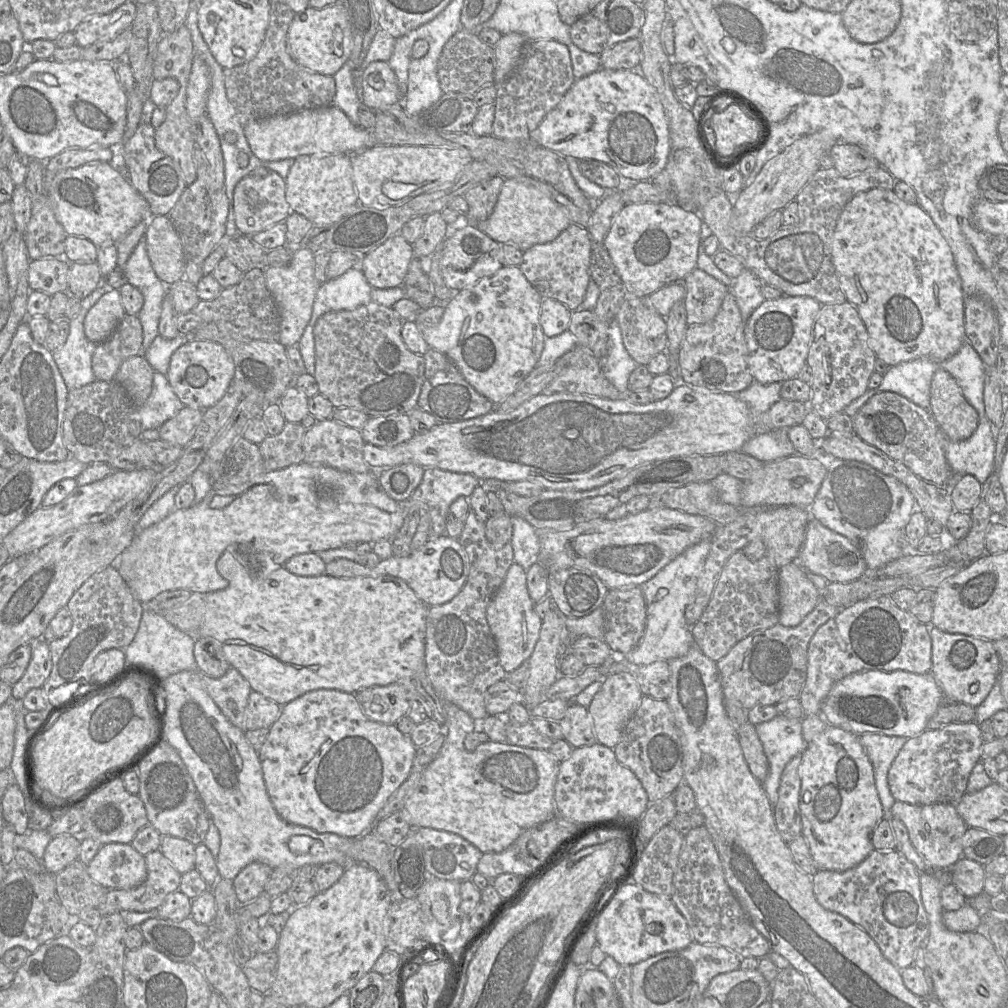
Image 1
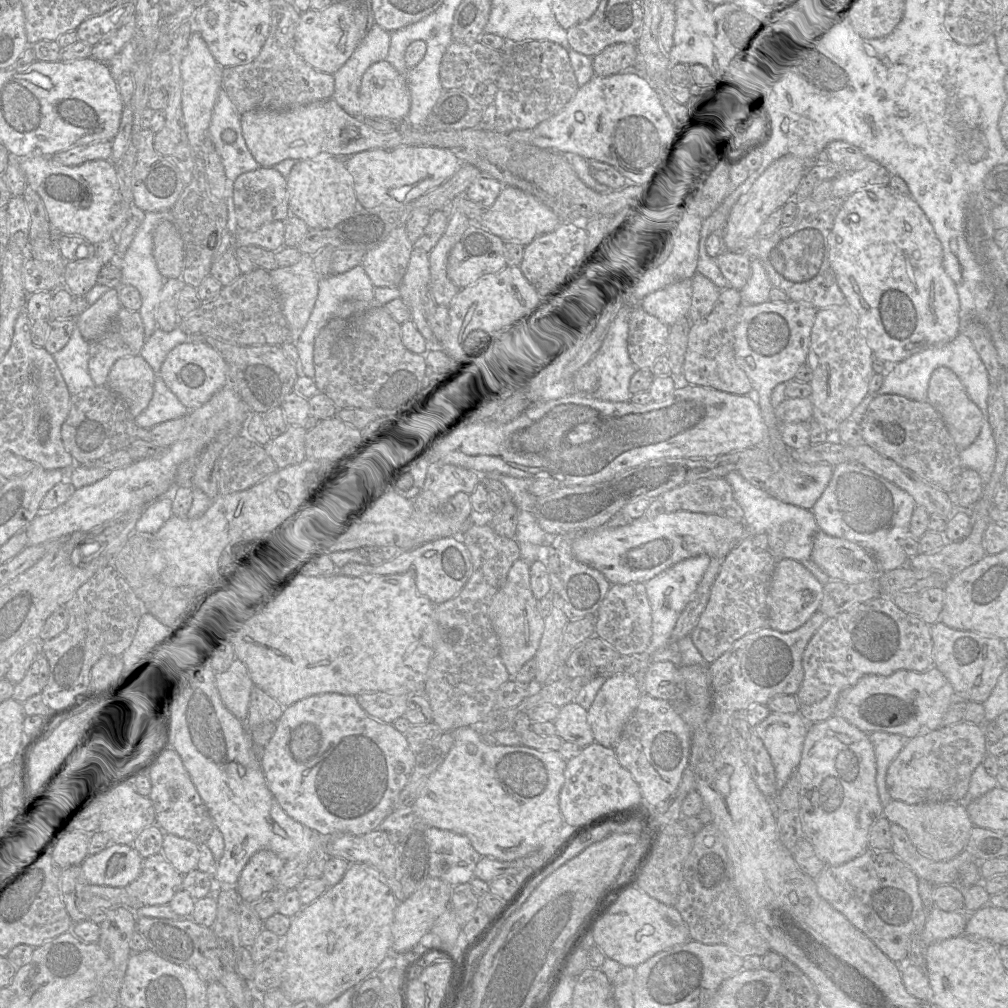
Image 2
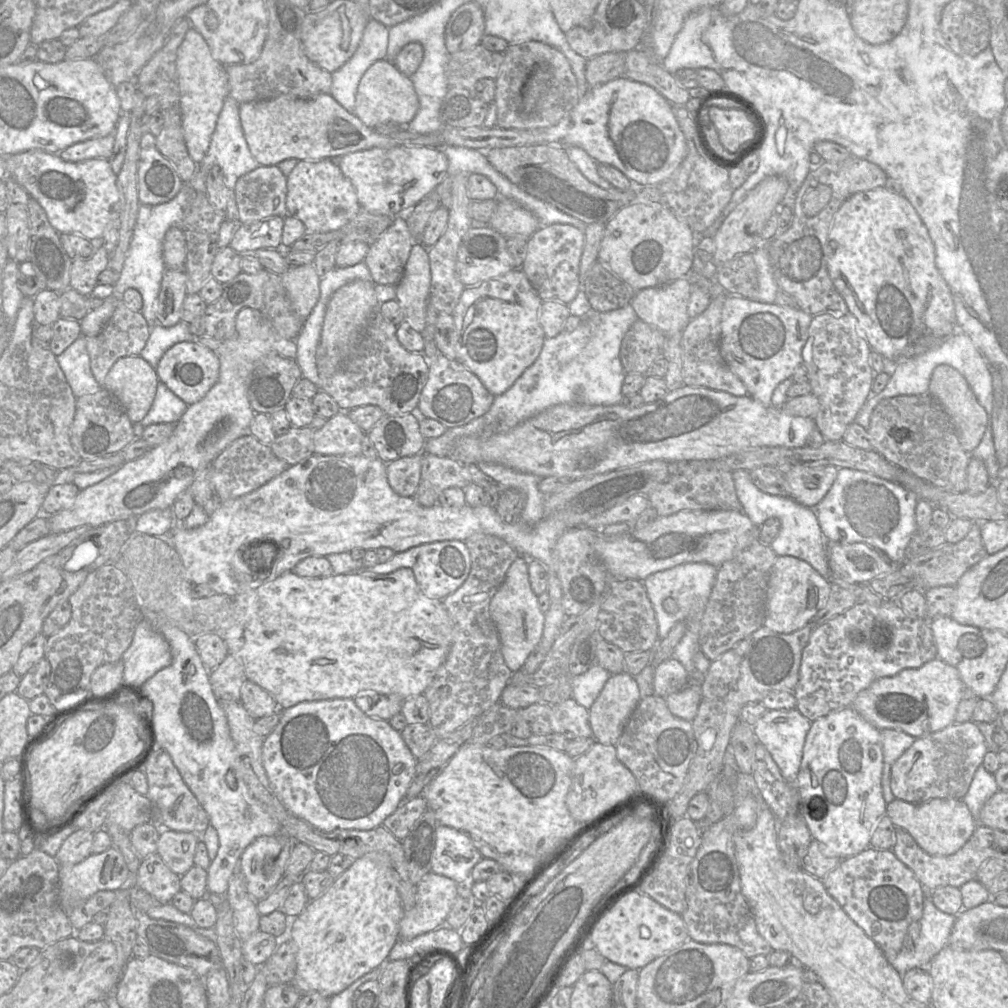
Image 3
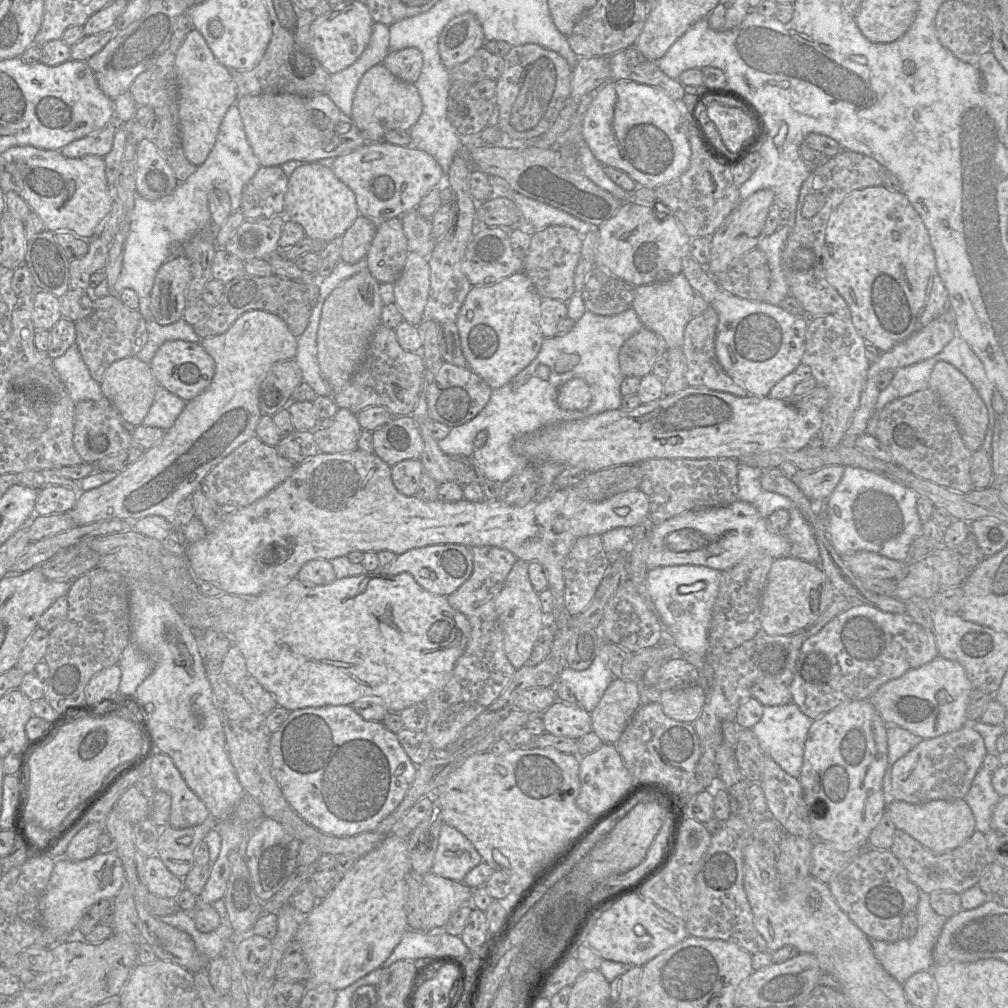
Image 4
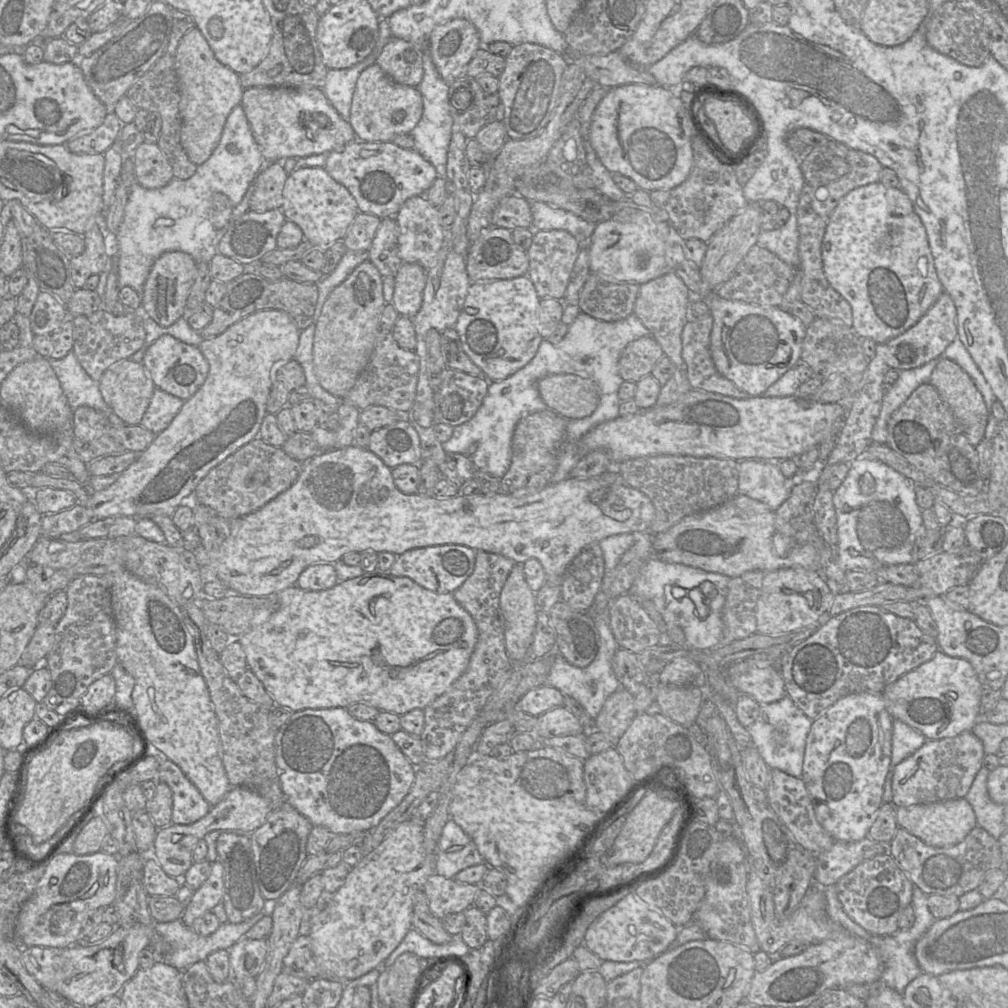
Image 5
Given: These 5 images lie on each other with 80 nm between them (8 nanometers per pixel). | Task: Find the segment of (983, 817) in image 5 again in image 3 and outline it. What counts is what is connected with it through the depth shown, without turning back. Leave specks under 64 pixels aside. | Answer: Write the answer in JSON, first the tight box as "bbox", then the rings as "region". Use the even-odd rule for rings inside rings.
{"bbox":[962,765,998,823],"region":[[[980,765],[976,769],[968,792],[962,799],[977,823],[979,822],[980,811],[985,802],[995,794],[998,789],[994,774],[989,773],[984,769],[983,765]]]}

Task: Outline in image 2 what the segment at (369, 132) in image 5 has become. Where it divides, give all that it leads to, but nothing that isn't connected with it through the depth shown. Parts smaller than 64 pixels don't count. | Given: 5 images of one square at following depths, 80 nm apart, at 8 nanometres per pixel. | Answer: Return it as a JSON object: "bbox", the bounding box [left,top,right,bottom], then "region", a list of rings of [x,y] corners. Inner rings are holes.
{"bbox":[359,59,410,119],"region":[[[386,59],[371,65],[362,77],[359,106],[364,117],[407,119],[410,91],[406,77]]]}

